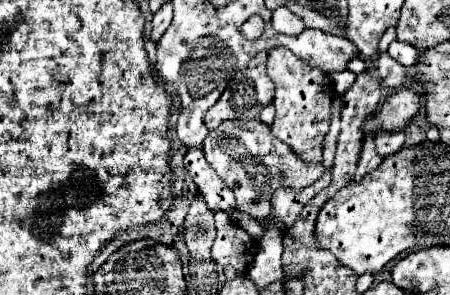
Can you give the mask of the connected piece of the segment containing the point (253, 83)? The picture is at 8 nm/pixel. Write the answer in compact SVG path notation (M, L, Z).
M268 52L256 54L256 56L250 60L248 68L242 70L236 78L230 80L230 84L228 84L228 88L222 92L220 100L206 112L206 128L208 128L208 130L214 130L214 128L220 126L220 122L224 122L224 120L254 120L254 118L258 118L260 110L272 102L274 84L272 84L272 80L270 80L268 74L266 74L266 58L268 58Z

